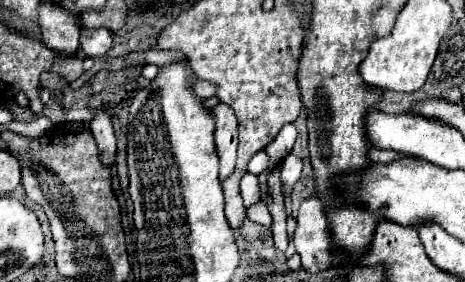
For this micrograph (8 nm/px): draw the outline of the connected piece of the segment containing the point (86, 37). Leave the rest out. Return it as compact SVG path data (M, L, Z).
M80 29L80 49L88 57L102 57L112 47L110 31L100 29Z

